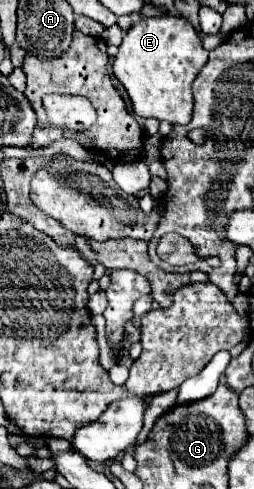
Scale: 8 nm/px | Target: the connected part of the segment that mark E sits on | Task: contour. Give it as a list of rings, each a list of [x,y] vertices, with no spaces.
[[[178,16],[142,18],[134,24],[120,44],[112,62],[114,76],[126,88],[132,110],[142,118],[158,118],[170,124],[188,124],[192,118],[192,78],[208,60],[208,50],[196,36],[194,26]]]

